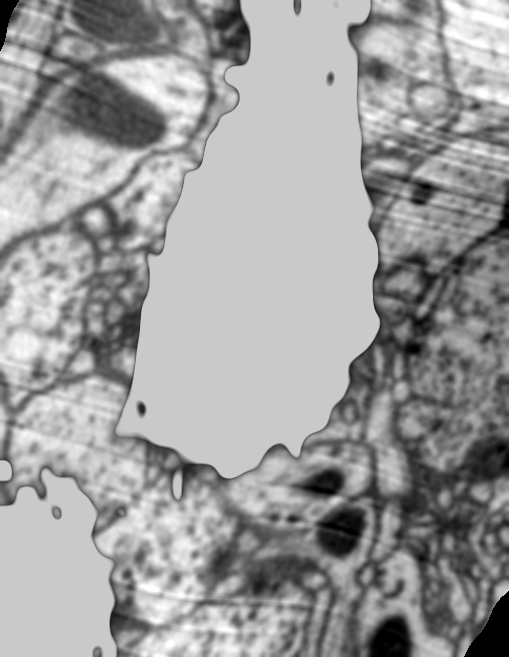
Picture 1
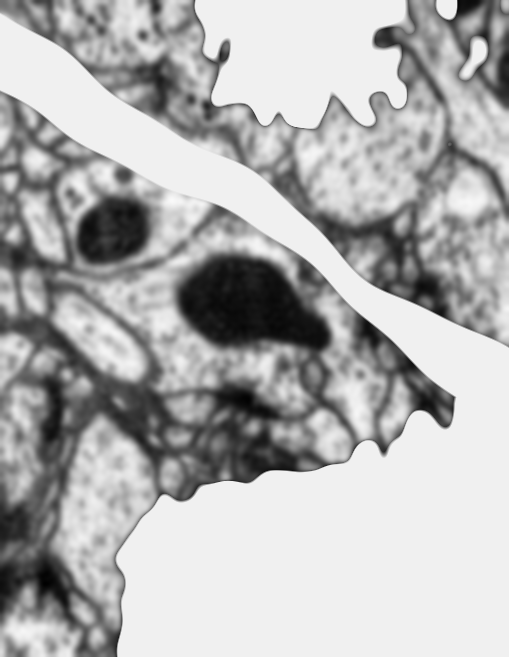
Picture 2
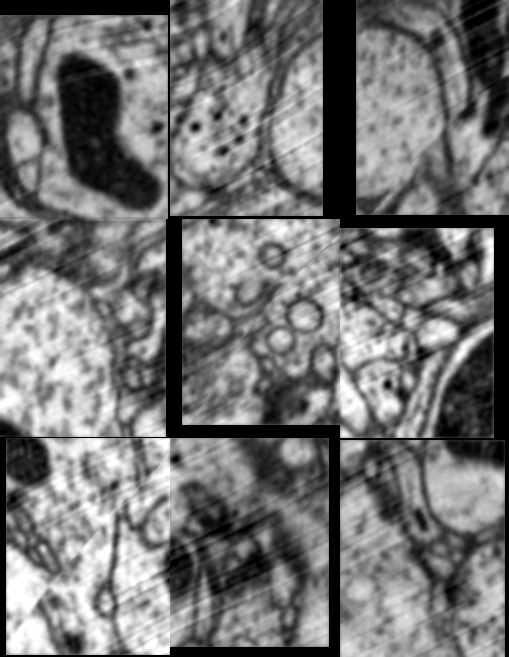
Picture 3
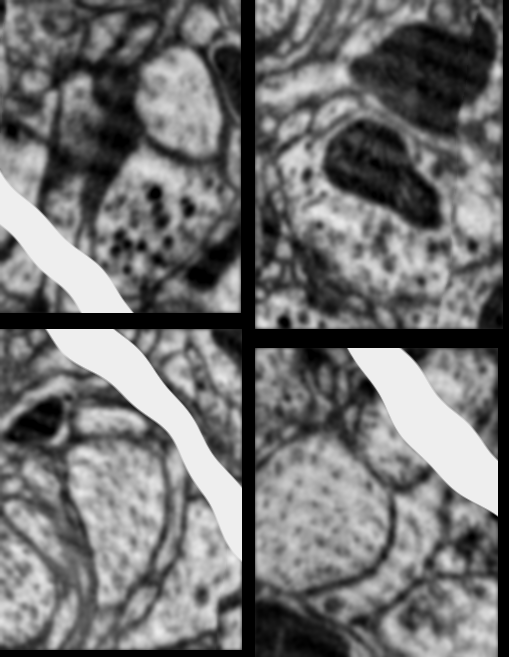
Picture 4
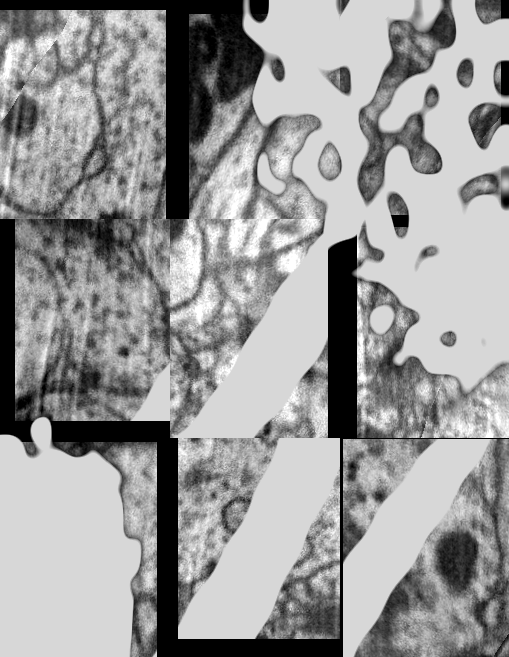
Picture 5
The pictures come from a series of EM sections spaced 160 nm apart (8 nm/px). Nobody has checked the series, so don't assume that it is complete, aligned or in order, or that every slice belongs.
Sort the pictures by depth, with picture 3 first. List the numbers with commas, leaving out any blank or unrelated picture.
3, 5, 1, 2, 4

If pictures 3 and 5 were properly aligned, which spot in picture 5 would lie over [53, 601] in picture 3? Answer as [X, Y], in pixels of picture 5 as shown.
[147, 171]

